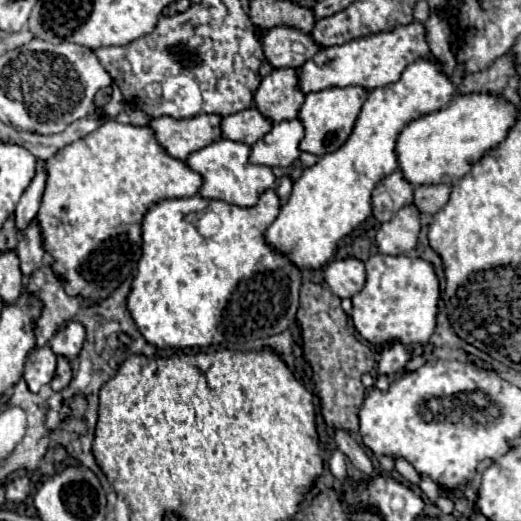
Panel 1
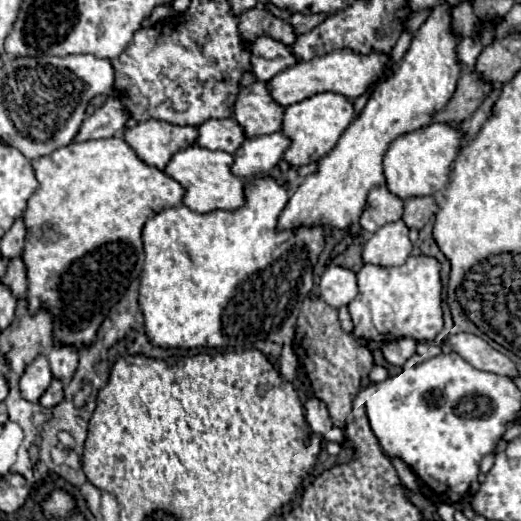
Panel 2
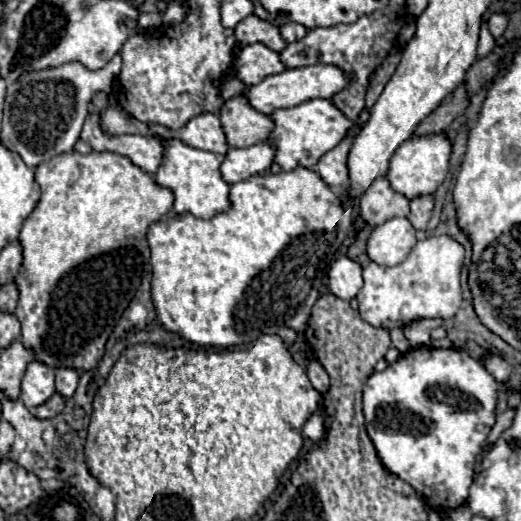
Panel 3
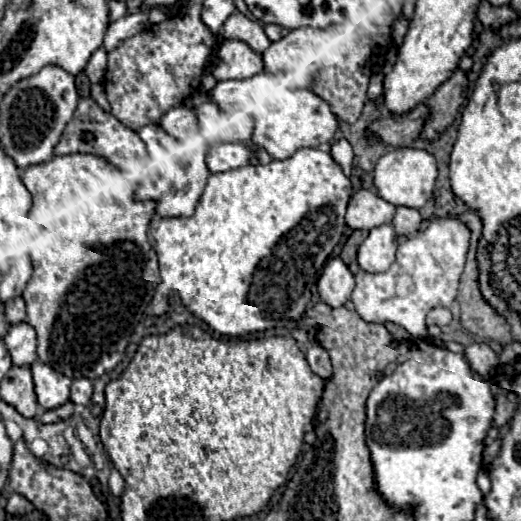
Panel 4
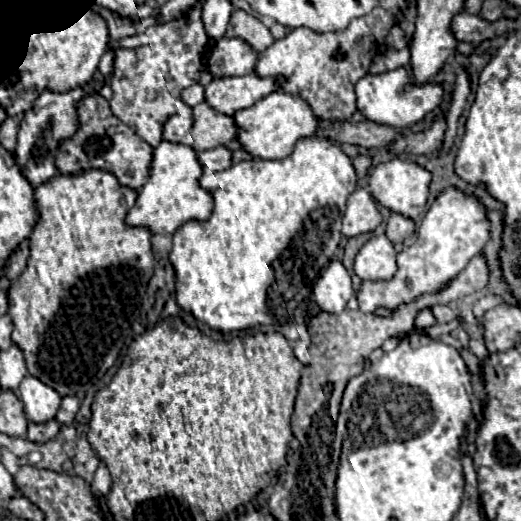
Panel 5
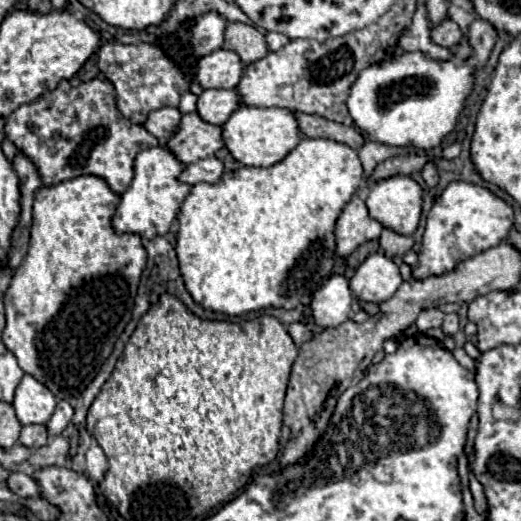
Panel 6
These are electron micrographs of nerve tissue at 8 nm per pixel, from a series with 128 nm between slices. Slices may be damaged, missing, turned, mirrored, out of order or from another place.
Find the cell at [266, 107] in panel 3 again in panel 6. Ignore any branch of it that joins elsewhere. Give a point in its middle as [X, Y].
[215, 106]

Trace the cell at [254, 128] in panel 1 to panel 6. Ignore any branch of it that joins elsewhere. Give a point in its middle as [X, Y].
[162, 124]

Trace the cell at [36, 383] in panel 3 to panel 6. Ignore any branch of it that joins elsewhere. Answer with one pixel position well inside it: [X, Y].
[34, 404]

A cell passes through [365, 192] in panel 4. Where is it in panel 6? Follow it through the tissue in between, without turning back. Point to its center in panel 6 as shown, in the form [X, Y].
[354, 227]

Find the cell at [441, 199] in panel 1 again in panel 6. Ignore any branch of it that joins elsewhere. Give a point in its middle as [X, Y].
[391, 244]

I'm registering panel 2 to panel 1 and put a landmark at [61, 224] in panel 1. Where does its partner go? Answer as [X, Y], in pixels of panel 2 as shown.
[55, 229]

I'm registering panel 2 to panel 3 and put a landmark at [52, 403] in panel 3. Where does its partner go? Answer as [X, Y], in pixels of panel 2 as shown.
[50, 402]

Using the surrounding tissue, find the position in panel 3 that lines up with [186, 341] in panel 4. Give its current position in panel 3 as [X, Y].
[170, 346]

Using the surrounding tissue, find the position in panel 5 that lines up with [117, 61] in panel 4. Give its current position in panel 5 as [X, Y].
[132, 69]

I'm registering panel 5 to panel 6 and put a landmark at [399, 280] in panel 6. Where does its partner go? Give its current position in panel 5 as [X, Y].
[396, 273]

